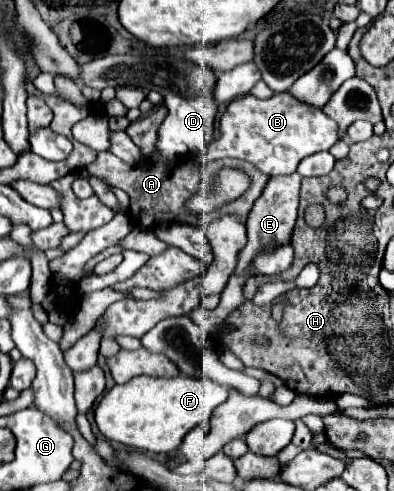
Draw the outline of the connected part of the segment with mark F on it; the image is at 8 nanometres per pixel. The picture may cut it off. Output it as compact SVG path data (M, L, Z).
M136 376L126 384L116 384L106 396L100 400L94 420L98 430L110 440L110 442L120 442L124 446L148 452L148 454L168 454L174 452L182 438L198 424L204 424L210 420L212 410L222 404L228 398L228 390L222 388L220 384L208 380L208 378L198 378L190 380L188 376L176 376L174 380L156 380L152 376Z

